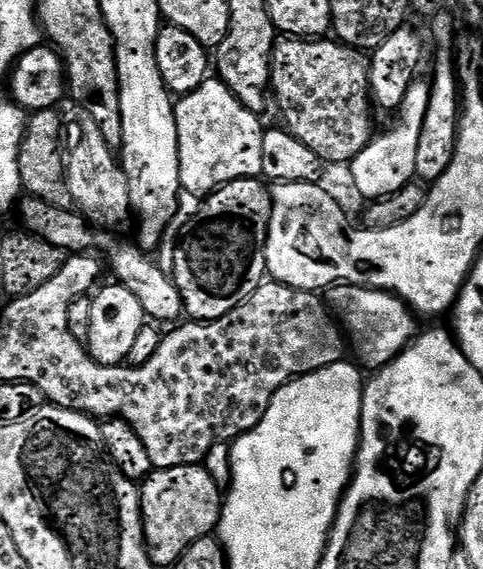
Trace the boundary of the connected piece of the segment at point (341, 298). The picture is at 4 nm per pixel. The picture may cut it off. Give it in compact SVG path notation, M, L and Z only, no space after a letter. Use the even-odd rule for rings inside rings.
M341 283L327 289L326 301L345 328L359 360L369 370L377 370L390 364L417 335L413 309L406 301L386 289Z

